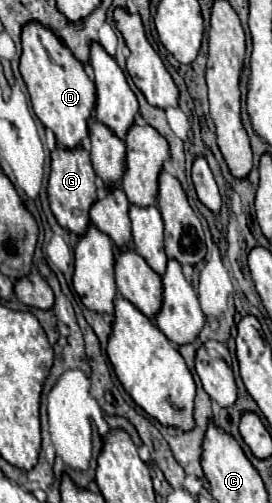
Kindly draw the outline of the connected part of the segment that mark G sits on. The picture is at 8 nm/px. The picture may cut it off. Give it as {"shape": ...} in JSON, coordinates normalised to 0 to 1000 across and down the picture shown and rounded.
{"shape":[[[210,290],[188,302],[188,346],[180,346],[173,386],[180,386],[188,421],[202,425],[210,441],[276,465],[305,465],[327,449],[327,410],[357,398],[357,346],[335,330],[327,302],[313,294]]]}

